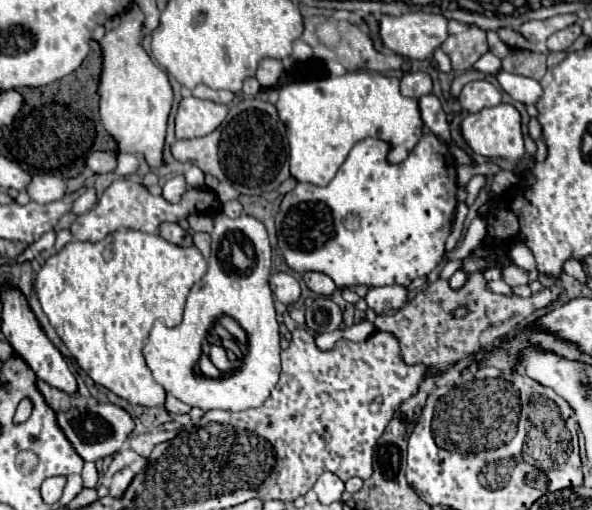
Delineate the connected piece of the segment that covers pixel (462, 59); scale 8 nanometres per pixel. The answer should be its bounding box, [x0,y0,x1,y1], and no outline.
[440,26,488,72]

